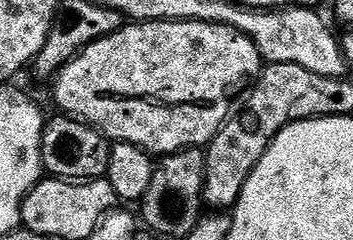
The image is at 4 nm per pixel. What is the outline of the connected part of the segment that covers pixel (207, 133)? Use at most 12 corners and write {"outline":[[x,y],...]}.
{"outline":[[132,21],[54,76],[65,116],[163,157],[260,78],[225,23]]}

